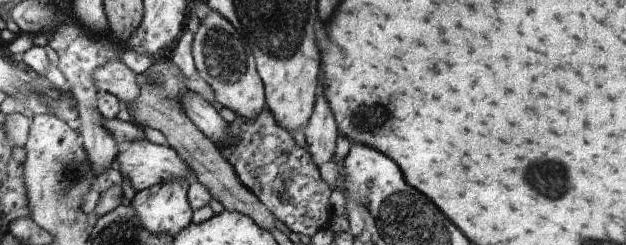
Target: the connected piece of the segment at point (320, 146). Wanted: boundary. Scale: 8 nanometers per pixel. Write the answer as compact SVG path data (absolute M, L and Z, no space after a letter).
M323 93L318 94L313 116L303 129L306 138L306 148L313 161L318 165L330 162L334 157L334 145L338 139L337 121Z

